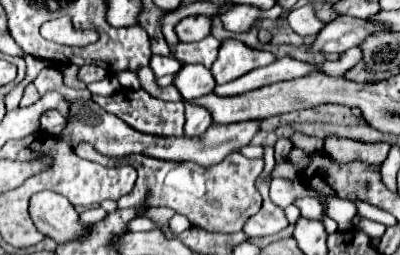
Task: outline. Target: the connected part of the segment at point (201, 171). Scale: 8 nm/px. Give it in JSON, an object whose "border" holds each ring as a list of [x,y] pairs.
{"border":[[[134,154],[120,158],[136,168],[138,180],[128,196],[118,200],[118,208],[130,208],[140,204],[148,196],[148,206],[168,206],[176,214],[190,220],[192,226],[208,232],[240,232],[244,222],[254,216],[262,206],[262,196],[256,190],[256,178],[264,170],[262,158],[244,158],[242,154],[230,154],[220,164],[204,168],[196,162],[166,162]]]}

